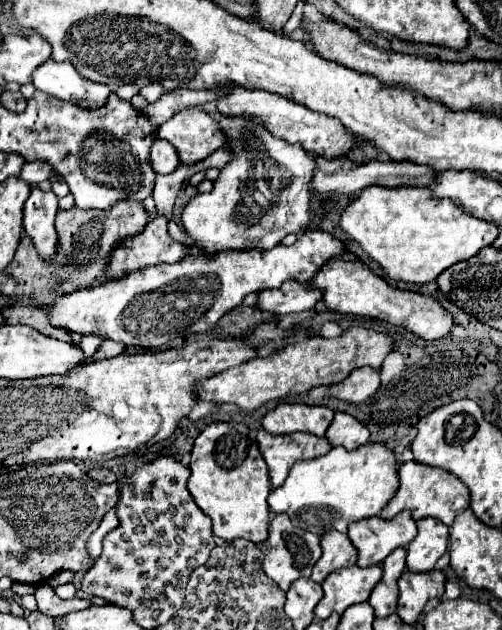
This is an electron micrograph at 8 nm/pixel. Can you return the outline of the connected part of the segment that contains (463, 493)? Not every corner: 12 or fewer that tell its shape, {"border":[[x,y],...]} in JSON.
{"border":[[406,461],[400,489],[382,509],[450,527],[470,503],[468,487],[440,467]]}

